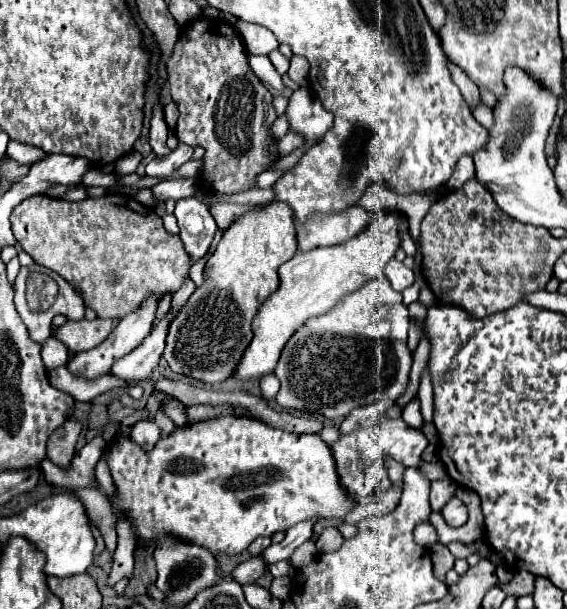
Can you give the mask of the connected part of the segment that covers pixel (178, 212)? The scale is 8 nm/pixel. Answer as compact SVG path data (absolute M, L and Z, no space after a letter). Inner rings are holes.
M183 198L175 206L175 218L179 222L179 238L185 252L191 256L191 264L203 258L217 232L217 224L209 214L209 208L197 198Z

